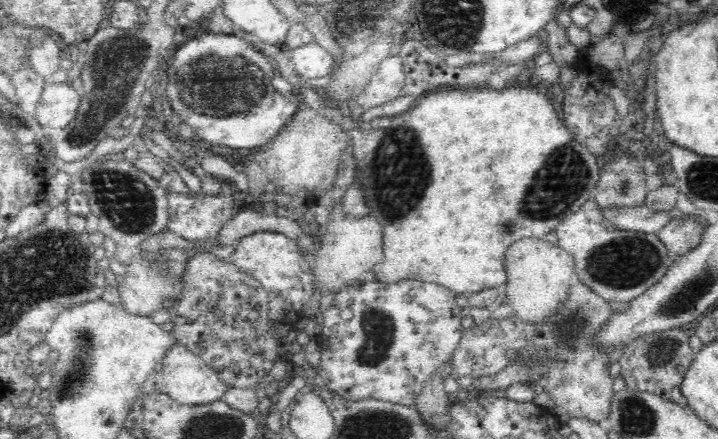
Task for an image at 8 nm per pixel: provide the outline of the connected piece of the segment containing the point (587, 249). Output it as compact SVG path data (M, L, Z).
M592 198L576 214L568 216L555 232L559 247L574 257L575 274L582 284L611 303L629 302L640 296L664 276L673 261L673 255L657 233L619 229L604 217Z

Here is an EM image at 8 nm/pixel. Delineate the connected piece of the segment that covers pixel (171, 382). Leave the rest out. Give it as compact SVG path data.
M176 344L172 346L163 360L159 363L158 381L162 389L169 395L172 400L180 404L212 404L218 400L222 401L222 396L230 390L230 385L220 377L220 373L206 364L200 356L190 352L187 346Z

